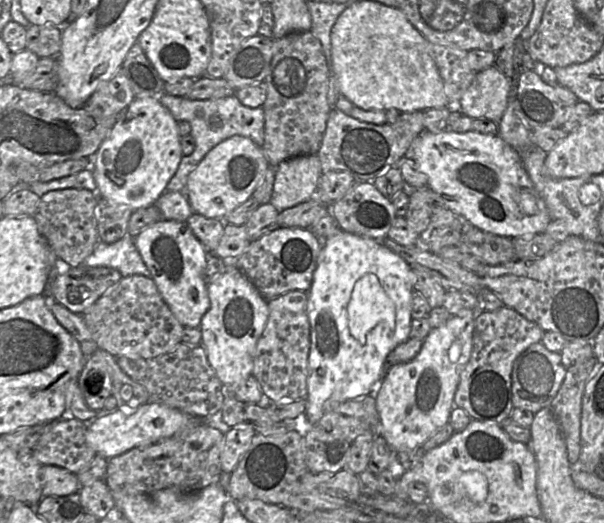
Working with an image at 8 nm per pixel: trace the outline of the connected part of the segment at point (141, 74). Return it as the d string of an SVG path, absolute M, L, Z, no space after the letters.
M136 42L129 49L121 68L130 82L135 96L160 96L165 82Z

